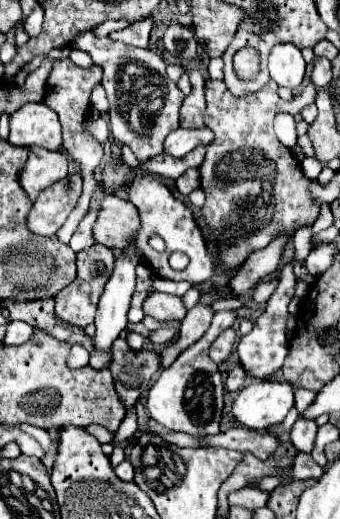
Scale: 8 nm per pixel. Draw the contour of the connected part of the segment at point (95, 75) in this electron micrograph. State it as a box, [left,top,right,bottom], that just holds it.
[45,59,103,173]

